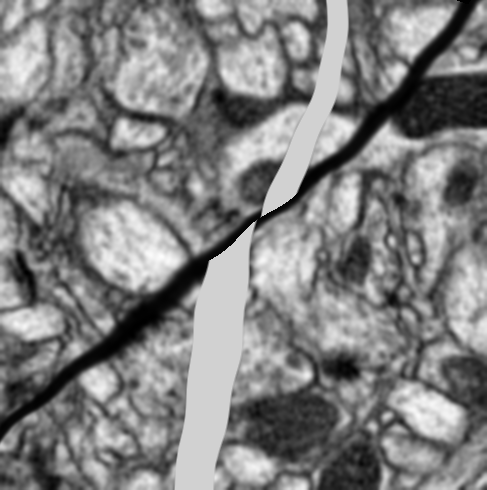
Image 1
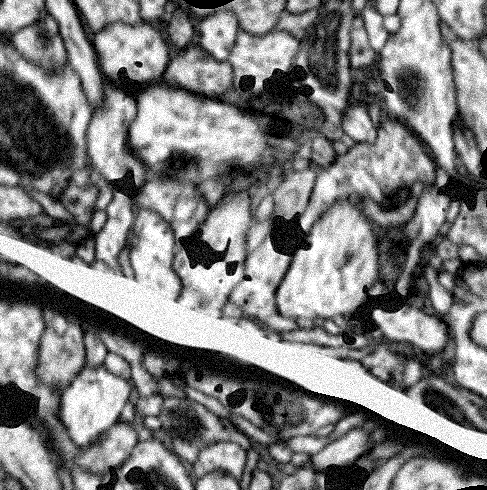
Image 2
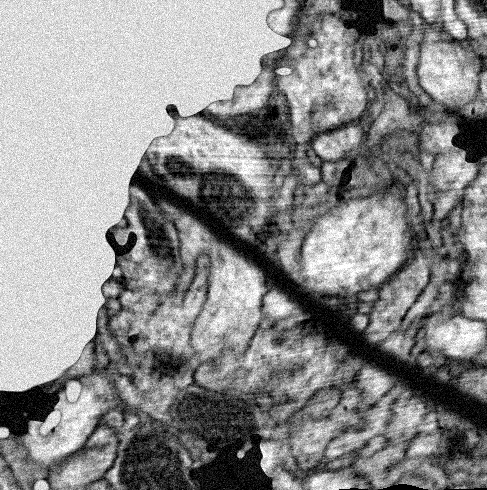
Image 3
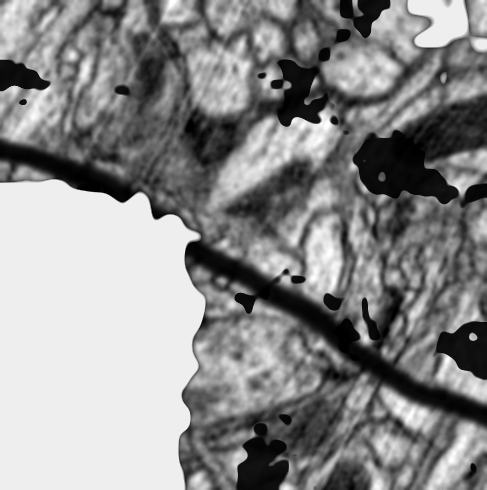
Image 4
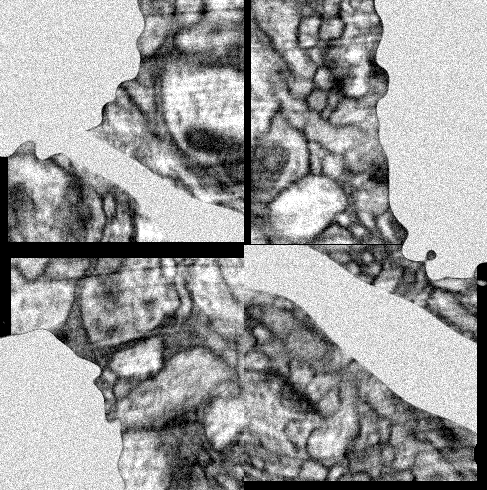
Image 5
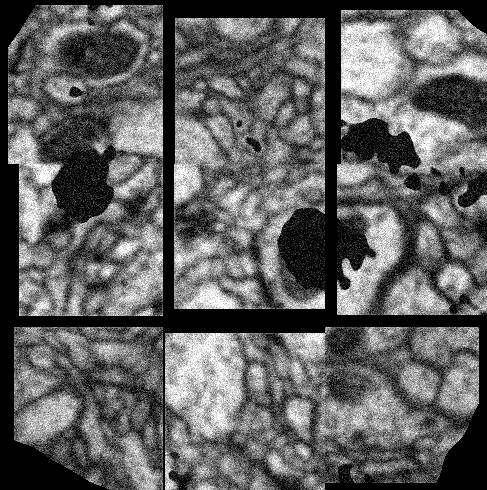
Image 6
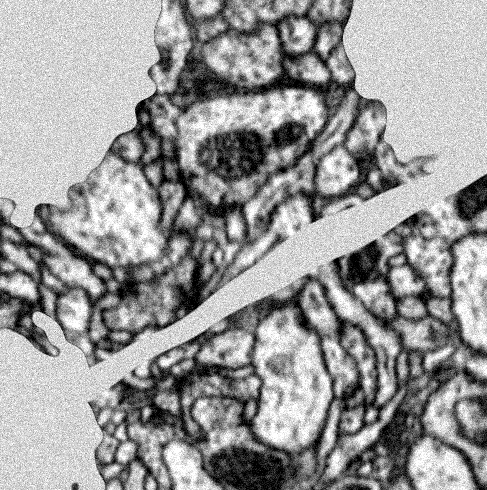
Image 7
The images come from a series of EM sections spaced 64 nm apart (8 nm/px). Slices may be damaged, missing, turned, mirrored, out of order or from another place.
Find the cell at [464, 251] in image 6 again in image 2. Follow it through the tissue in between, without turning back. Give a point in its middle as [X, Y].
[179, 31]

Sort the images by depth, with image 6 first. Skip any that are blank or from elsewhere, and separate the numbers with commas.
6, 7, 3, 1, 5, 4, 2

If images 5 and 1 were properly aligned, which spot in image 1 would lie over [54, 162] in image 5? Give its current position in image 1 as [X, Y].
[426, 150]

